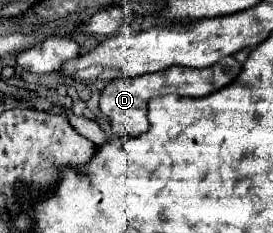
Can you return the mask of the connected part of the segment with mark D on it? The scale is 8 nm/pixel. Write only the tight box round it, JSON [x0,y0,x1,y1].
[101,57,241,137]

